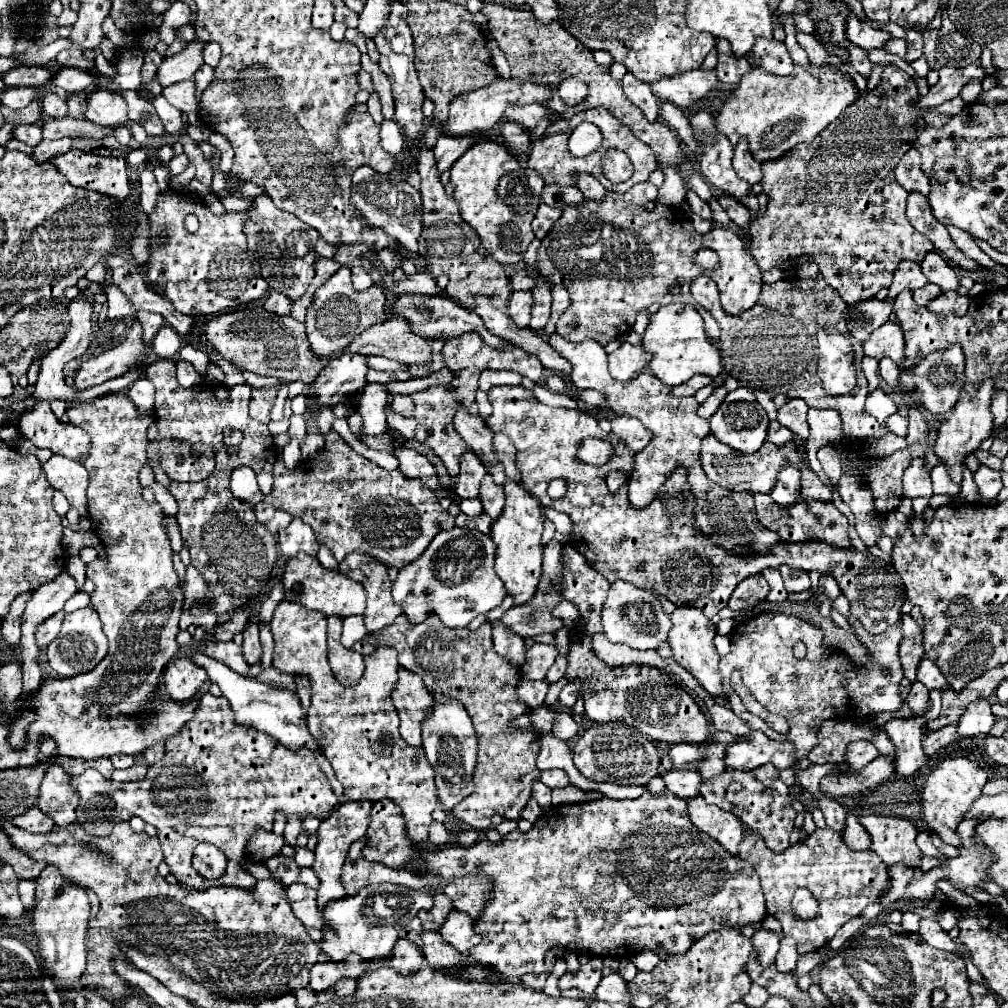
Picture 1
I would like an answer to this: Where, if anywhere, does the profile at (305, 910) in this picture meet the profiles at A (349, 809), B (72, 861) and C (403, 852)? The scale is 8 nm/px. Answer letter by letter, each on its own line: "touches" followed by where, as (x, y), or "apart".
A: touches (316, 902)
B: touches (292, 910)
C: apart

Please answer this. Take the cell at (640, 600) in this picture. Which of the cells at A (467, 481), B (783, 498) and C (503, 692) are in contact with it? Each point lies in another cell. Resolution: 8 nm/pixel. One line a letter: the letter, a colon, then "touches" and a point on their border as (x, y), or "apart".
A: apart
B: apart
C: apart

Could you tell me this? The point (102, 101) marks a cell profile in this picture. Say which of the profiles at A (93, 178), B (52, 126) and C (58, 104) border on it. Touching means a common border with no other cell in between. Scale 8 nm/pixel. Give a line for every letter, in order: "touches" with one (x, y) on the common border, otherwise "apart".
A: apart
B: touches (97, 122)
C: apart

